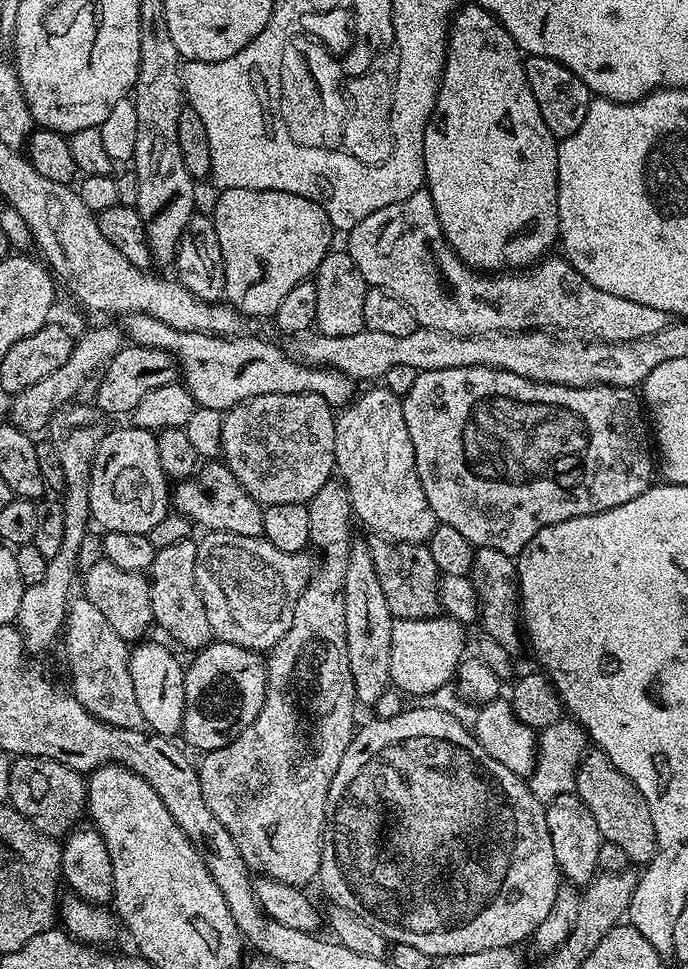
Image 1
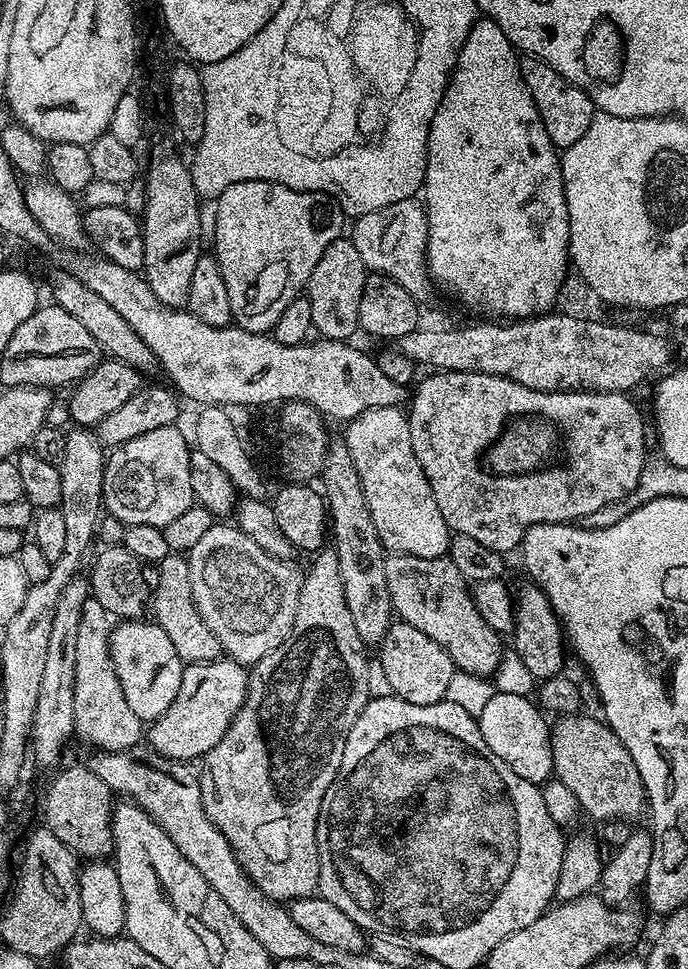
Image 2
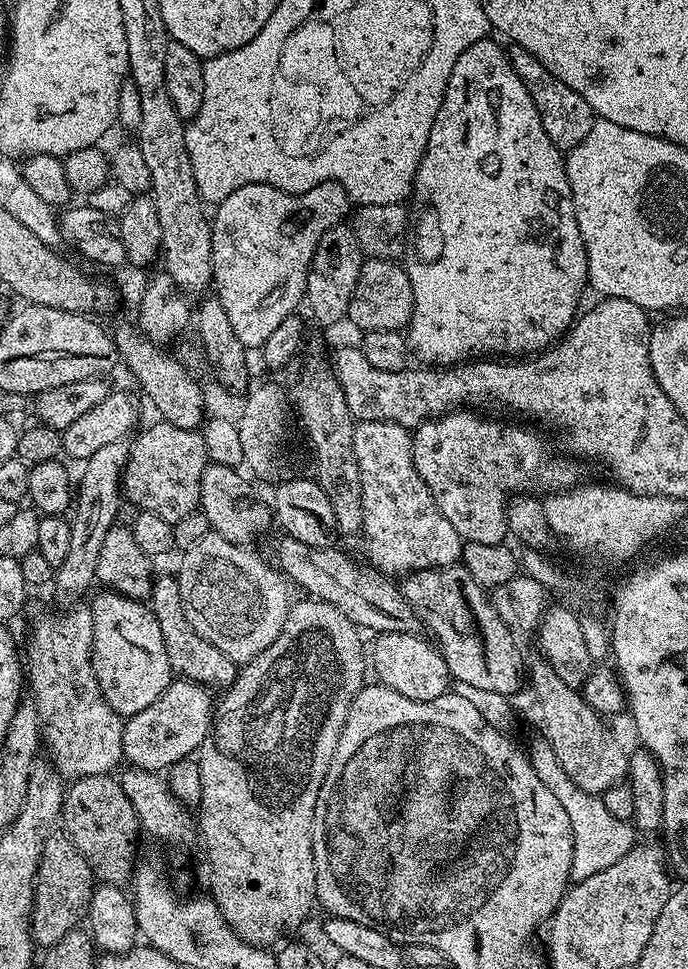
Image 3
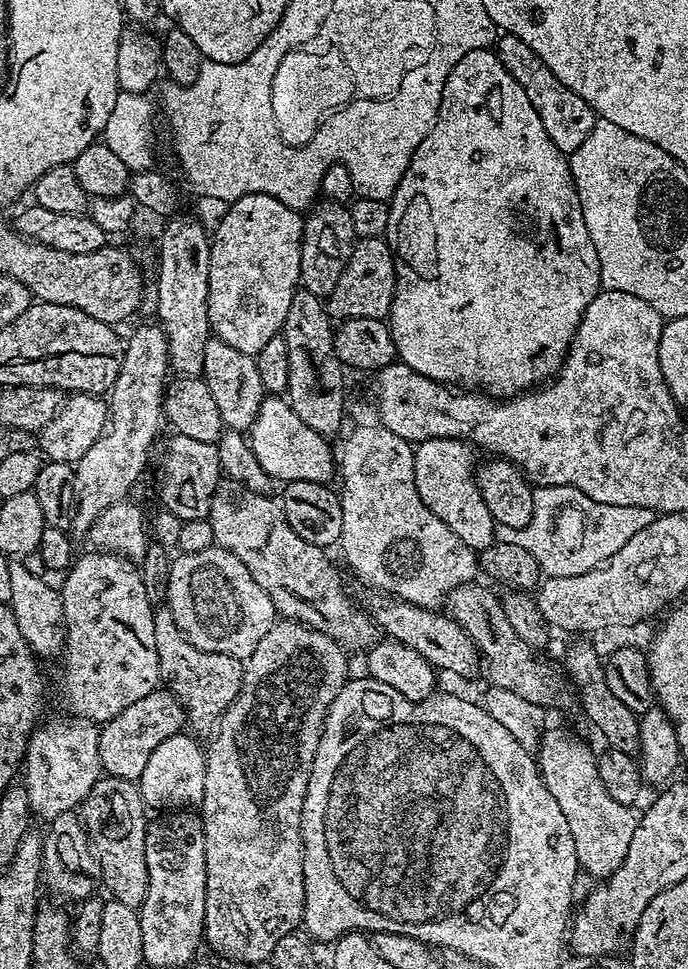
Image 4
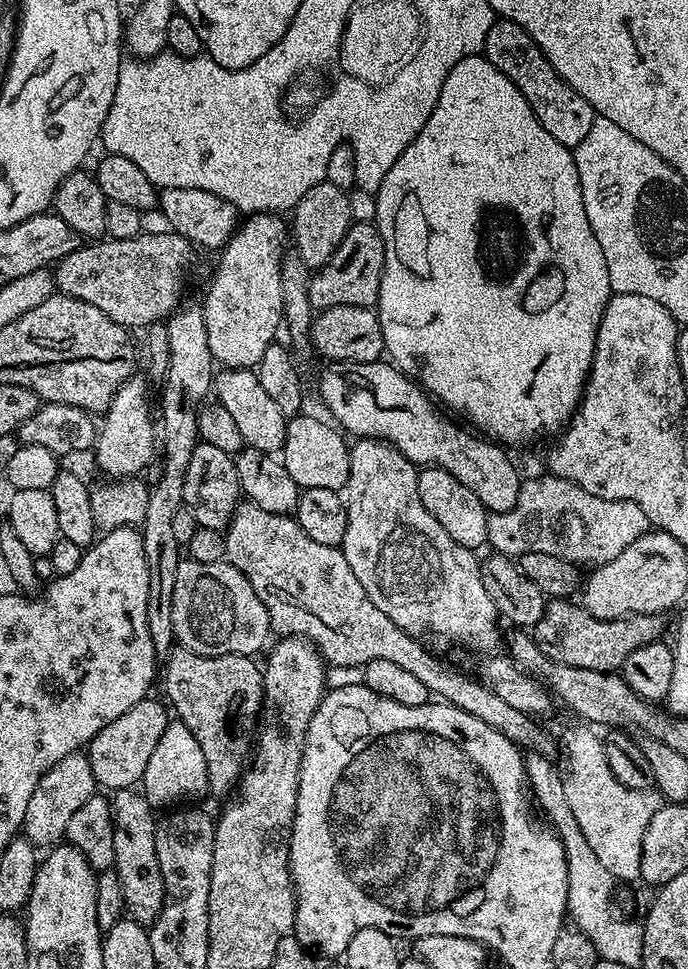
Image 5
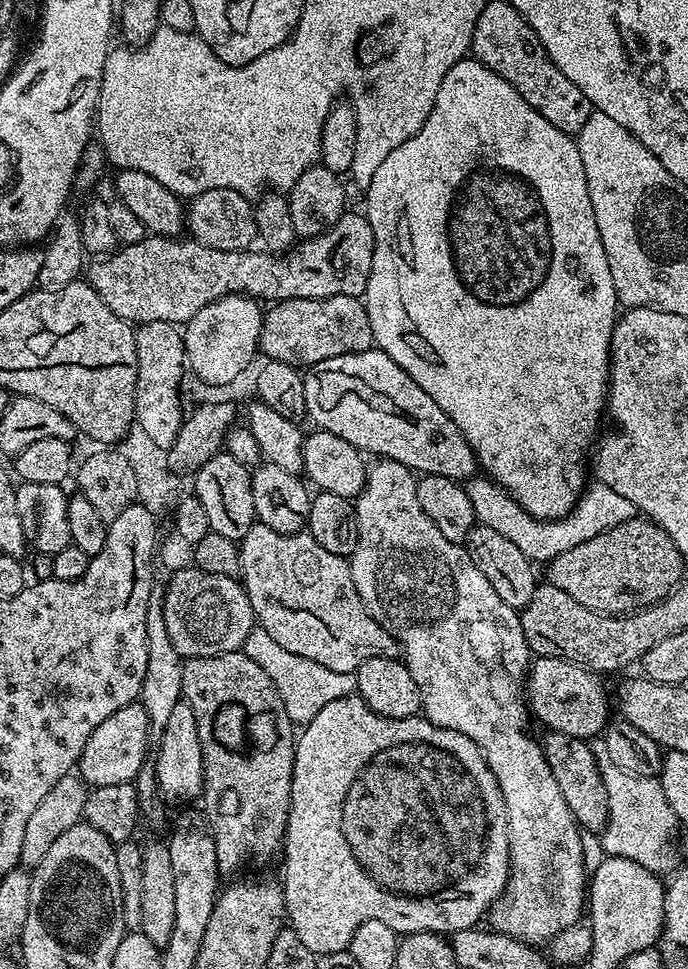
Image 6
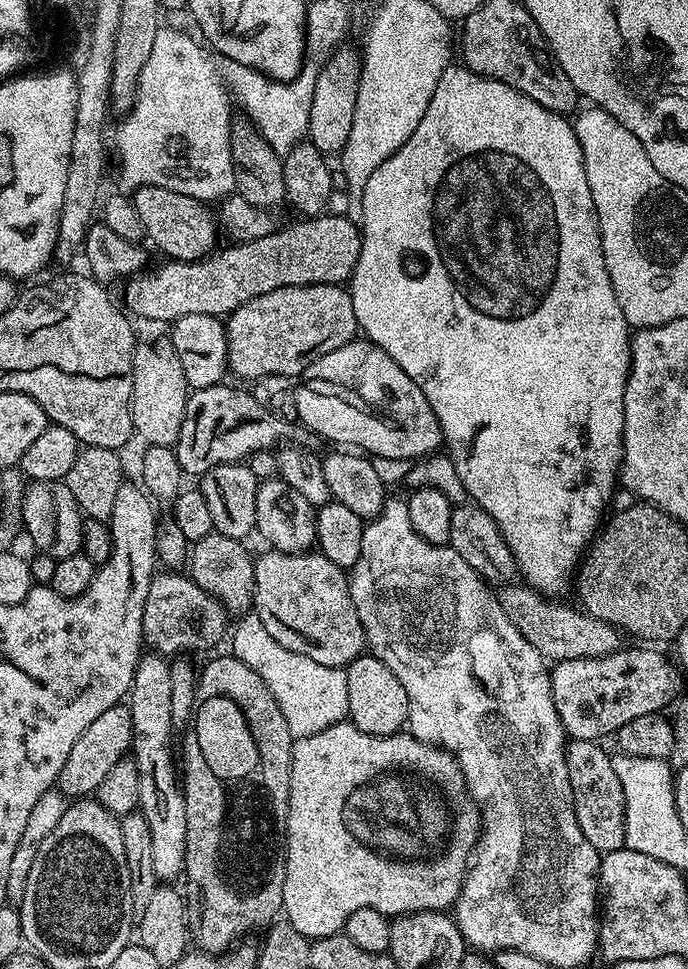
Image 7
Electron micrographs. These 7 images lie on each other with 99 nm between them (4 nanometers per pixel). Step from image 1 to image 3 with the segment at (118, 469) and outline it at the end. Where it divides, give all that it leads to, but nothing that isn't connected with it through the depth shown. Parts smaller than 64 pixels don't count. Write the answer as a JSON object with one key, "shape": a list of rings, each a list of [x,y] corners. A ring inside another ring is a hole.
{"shape":[[[163,422],[155,423],[145,432],[137,431],[131,441],[124,467],[122,496],[127,503],[129,500],[137,504],[137,509],[153,512],[158,514],[158,518],[166,518],[166,522],[176,524],[200,507],[202,474],[210,462],[208,451],[199,431],[191,432]]]}

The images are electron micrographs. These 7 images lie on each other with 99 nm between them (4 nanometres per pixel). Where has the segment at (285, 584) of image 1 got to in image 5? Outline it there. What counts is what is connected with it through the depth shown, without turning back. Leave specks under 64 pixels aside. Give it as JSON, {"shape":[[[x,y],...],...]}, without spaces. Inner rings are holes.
{"shape":[[[181,559],[178,574],[174,574],[174,634],[175,643],[181,648],[203,656],[251,656],[269,643],[272,623],[262,606],[262,598],[254,594],[254,586],[243,574],[228,563],[227,559],[218,562],[198,562]]]}

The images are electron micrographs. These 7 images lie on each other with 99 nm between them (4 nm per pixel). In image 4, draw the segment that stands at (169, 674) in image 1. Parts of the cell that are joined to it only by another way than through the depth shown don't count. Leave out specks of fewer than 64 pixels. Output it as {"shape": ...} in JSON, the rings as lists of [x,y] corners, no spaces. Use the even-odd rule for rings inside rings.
{"shape":[[[88,550],[88,553],[81,560],[79,557],[73,563],[72,567],[68,569],[66,575],[63,577],[63,580],[64,588],[62,587],[62,595],[64,598],[64,620],[66,623],[66,639],[62,653],[62,661],[64,660],[64,692],[68,695],[69,702],[72,703],[73,709],[71,711],[75,715],[93,722],[107,722],[113,720],[118,714],[122,714],[122,710],[126,710],[126,706],[131,706],[133,702],[138,702],[140,699],[146,698],[146,694],[155,692],[157,688],[161,687],[160,667],[158,666],[158,646],[154,646],[153,597],[146,590],[141,569],[133,561],[125,560],[123,556],[116,556],[113,552]]]}

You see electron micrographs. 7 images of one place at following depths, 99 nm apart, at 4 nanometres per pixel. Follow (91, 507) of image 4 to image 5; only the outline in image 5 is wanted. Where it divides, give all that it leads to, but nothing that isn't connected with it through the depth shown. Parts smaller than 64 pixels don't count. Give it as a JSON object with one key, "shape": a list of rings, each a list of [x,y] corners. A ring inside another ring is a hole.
{"shape":[[[133,374],[114,394],[107,412],[103,413],[102,423],[94,445],[96,464],[108,478],[132,478],[152,460],[152,451],[158,448],[158,428],[154,423],[154,408],[148,405],[148,384]]]}

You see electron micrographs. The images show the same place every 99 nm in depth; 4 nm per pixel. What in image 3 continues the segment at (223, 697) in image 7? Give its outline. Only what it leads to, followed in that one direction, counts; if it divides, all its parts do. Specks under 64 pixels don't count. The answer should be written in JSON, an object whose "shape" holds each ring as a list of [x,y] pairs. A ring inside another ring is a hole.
{"shape":[[[157,575],[153,579],[150,607],[154,618],[158,618],[158,626],[162,629],[162,642],[166,642],[166,658],[177,677],[203,684],[209,690],[224,690],[236,681],[238,665],[226,658],[226,654],[222,654],[218,646],[210,646],[210,642],[206,642],[206,638],[199,636],[194,626],[186,622],[186,610],[182,610],[182,594],[178,594],[175,575]]]}

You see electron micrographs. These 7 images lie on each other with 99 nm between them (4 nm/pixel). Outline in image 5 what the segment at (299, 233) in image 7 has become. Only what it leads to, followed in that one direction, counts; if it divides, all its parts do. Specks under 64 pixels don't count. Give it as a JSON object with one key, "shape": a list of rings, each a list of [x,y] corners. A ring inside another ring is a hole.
{"shape":[[[353,223],[348,229],[347,234],[342,238],[338,250],[326,262],[326,266],[315,269],[311,273],[308,282],[308,293],[313,309],[323,310],[330,306],[362,306],[363,308],[372,308],[378,302],[378,294],[382,286],[382,274],[384,273],[384,243],[380,237],[380,231],[377,230],[375,223],[358,224]],[[171,230],[148,231],[125,240],[100,238],[66,254],[54,268],[57,289],[98,306],[106,318],[129,330],[167,321],[185,299],[184,279],[192,268],[194,245]]]}

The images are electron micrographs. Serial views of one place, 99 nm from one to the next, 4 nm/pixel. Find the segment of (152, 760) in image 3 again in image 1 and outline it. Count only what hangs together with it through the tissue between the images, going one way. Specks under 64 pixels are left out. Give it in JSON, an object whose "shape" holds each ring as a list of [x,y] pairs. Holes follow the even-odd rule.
{"shape":[[[223,642],[207,644],[193,656],[192,665],[189,663],[184,670],[182,737],[189,749],[197,748],[197,753],[203,754],[226,746],[258,718],[266,698],[268,665],[261,653]]]}

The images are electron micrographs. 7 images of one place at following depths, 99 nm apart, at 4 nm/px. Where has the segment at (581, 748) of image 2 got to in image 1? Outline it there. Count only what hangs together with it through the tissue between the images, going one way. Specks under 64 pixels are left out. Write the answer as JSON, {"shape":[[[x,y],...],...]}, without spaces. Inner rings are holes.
{"shape":[[[599,750],[589,751],[580,761],[575,791],[596,821],[605,843],[622,847],[631,863],[647,865],[656,854],[657,836],[653,818],[641,792]]]}

